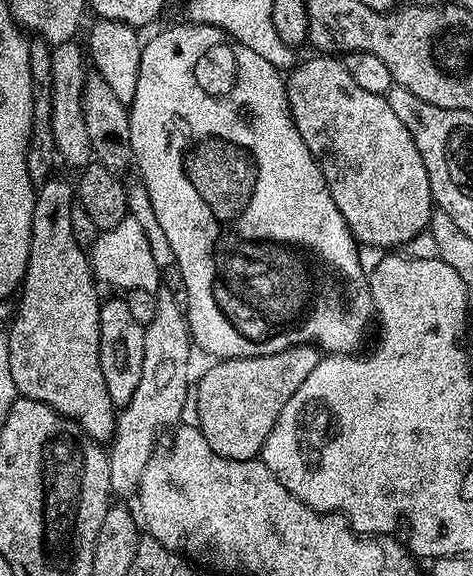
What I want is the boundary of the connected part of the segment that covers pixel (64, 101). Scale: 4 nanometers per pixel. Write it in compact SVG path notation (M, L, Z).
M65 41L64 44L56 45L51 49L50 54L52 56L53 139L56 140L59 159L78 170L89 165L93 159L91 137L88 128L85 127L83 112L83 88L86 83L88 64L83 47L77 41Z

